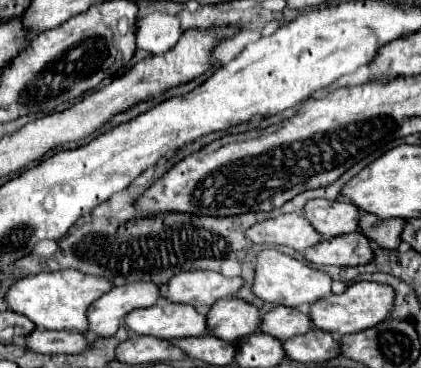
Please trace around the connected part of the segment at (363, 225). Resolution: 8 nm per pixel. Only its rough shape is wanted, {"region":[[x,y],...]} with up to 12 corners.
{"region":[[359,211],[359,231],[383,249],[397,249],[401,219]]}

